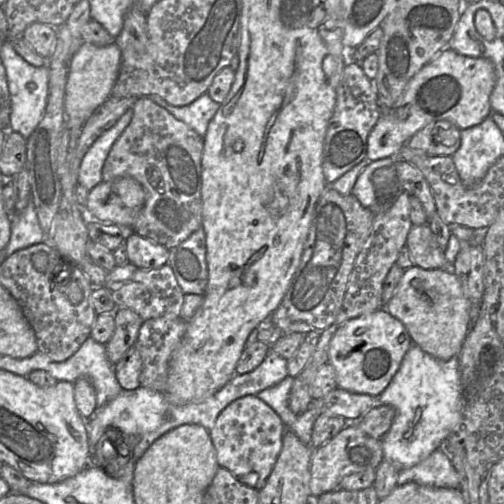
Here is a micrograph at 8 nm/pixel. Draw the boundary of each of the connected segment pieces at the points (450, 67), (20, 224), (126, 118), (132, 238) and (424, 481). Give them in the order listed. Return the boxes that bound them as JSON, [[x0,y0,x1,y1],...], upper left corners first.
[[366,47,495,161],[5,187,50,258],[78,107,133,190],[125,233,169,269],[397,448,460,489]]

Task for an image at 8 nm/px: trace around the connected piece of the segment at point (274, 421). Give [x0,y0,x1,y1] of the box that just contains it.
[209,395,286,490]

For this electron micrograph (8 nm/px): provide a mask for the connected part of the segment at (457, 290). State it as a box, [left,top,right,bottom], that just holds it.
[386,265,471,361]

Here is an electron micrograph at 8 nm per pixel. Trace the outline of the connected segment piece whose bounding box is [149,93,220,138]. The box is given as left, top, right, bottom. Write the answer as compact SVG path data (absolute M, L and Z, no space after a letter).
M207 93L202 94L192 103L180 107L170 105L158 95L151 95L149 98L177 120L187 124L202 138L206 134L209 122L220 108L220 104L213 101Z

